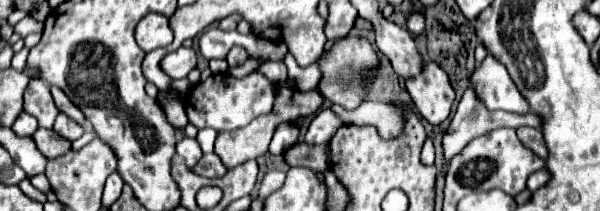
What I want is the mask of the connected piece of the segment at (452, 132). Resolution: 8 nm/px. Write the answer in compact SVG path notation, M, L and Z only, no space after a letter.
M468 87L454 119L450 121L450 127L444 133L444 157L450 161L468 141L474 137L480 137L484 133L490 133L492 129L498 127L540 127L540 119L534 113L528 113L526 119L516 119L512 113L504 111L490 111L486 109L484 101L478 97L474 87Z

